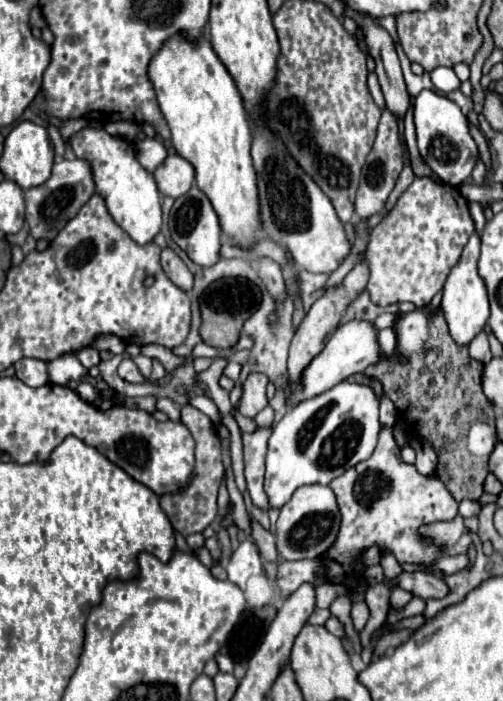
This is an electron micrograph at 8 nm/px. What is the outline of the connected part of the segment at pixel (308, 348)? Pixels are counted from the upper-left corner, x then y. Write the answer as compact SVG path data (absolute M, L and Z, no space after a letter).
M362 261L360 265L356 265L356 267L346 275L346 279L344 279L338 287L326 291L326 295L320 297L320 299L312 305L312 309L306 313L306 317L304 317L302 325L298 327L298 331L296 331L294 339L292 339L292 345L290 345L290 357L288 357L290 383L298 383L300 377L302 377L302 373L304 373L304 369L310 365L310 361L324 349L328 337L330 337L330 335L334 333L334 329L338 327L338 321L340 321L340 317L344 315L348 303L364 291L366 281L368 281L368 267L366 267L366 261Z

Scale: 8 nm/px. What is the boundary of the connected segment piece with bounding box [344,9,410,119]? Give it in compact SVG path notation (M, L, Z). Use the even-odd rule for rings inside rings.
M346 9L344 15L356 19L356 23L364 29L368 51L376 61L376 75L386 99L386 107L394 115L394 119L404 119L406 111L410 109L410 95L406 91L394 41L382 27L376 27L368 15L362 15L352 9Z

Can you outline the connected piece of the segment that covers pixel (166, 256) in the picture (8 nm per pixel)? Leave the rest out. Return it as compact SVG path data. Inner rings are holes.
M166 247L166 249L162 251L160 263L162 263L164 273L168 275L168 279L170 279L174 285L178 285L182 291L190 291L190 289L192 289L194 277L192 277L192 273L188 271L188 267L184 265L184 261L182 261L172 249Z

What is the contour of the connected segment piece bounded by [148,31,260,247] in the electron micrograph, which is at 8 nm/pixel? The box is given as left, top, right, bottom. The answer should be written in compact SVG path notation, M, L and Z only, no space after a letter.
M184 31L172 35L154 53L148 63L148 77L170 127L172 145L196 169L196 185L212 201L222 231L240 247L250 247L256 243L260 229L258 189L250 157L250 123L236 83L216 57L208 39L200 37L192 41Z

